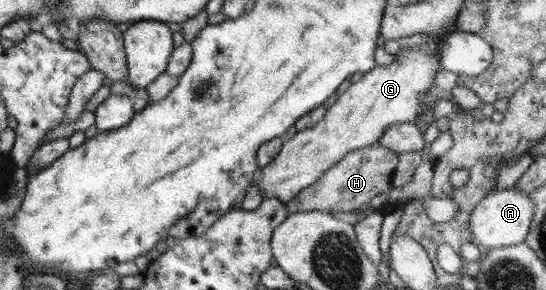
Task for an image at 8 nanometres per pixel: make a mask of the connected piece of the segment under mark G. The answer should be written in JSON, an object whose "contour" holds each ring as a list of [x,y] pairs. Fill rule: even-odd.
{"contour":[[[455,19],[443,33],[429,35],[434,39],[430,45],[404,48],[395,54],[395,62],[391,65],[376,65],[363,76],[354,78],[349,88],[338,95],[335,103],[326,109],[319,122],[297,131],[283,144],[269,165],[260,168],[255,181],[264,192],[263,196],[273,196],[281,202],[289,202],[304,188],[317,183],[319,177],[337,165],[337,162],[341,162],[345,154],[377,144],[384,130],[392,124],[413,122],[419,114],[423,114],[434,101],[429,88],[433,86],[437,71],[442,69],[440,48],[447,36],[459,32],[457,23]]]}

